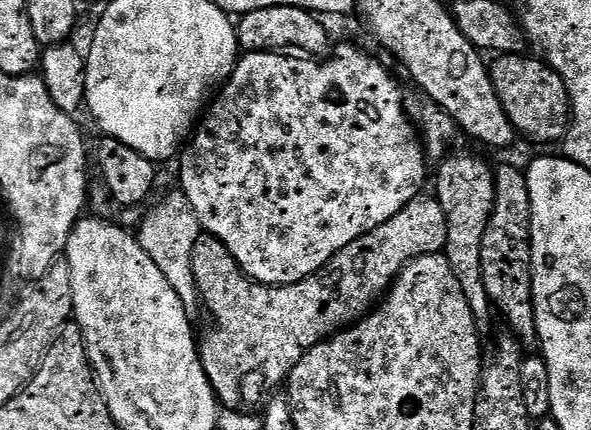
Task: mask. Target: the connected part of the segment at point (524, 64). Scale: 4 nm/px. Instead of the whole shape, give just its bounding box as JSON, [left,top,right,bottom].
[488,54,571,144]

